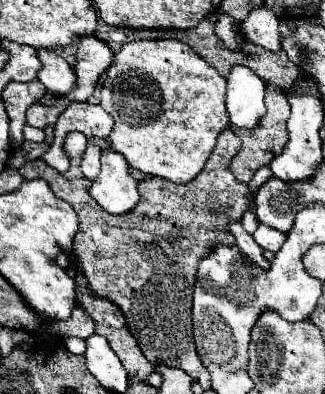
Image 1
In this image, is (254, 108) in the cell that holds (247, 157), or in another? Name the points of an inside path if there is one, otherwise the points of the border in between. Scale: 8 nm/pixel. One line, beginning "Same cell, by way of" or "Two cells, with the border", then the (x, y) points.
Two cells, with the border (231, 128), (249, 128), (251, 130), (256, 127), (256, 124), (259, 124), (260, 118), (266, 113), (265, 83)

